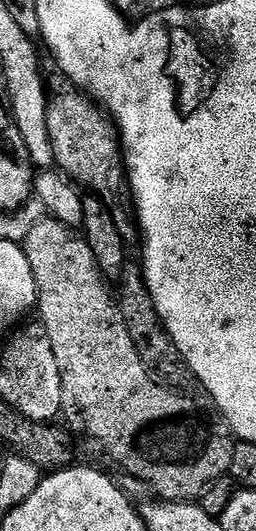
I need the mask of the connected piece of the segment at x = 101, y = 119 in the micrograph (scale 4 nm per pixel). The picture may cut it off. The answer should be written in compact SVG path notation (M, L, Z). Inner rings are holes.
M66 77L60 78L60 80L59 115L51 113L47 117L49 141L53 145L53 157L55 158L54 166L68 180L78 184L80 188L87 187L83 189L90 189L94 194L99 195L101 201L107 203L109 213L113 213L113 222L117 225L117 233L121 233L124 243L128 245L138 244L141 239L141 232L137 222L137 212L133 206L131 184L127 177L127 165L123 157L119 129L115 126L114 119L87 92L80 91L79 86Z

